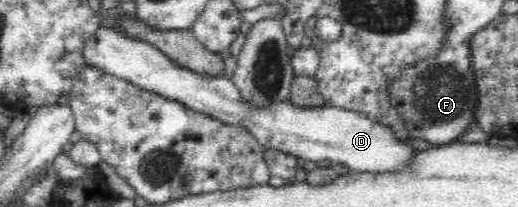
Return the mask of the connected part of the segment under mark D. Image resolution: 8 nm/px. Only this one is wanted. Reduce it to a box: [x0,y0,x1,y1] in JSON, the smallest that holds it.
[82,24,418,173]

